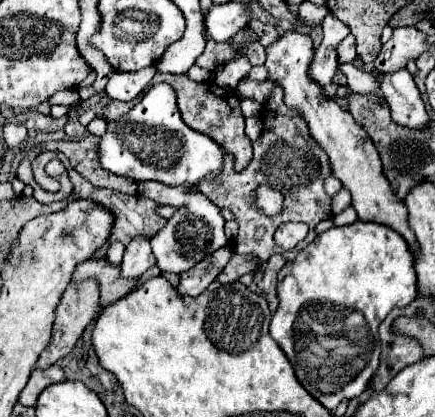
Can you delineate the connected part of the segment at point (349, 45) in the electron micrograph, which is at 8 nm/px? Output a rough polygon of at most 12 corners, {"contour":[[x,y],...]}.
{"contour":[[347,35],[339,47],[339,63],[357,59],[355,39]]}

